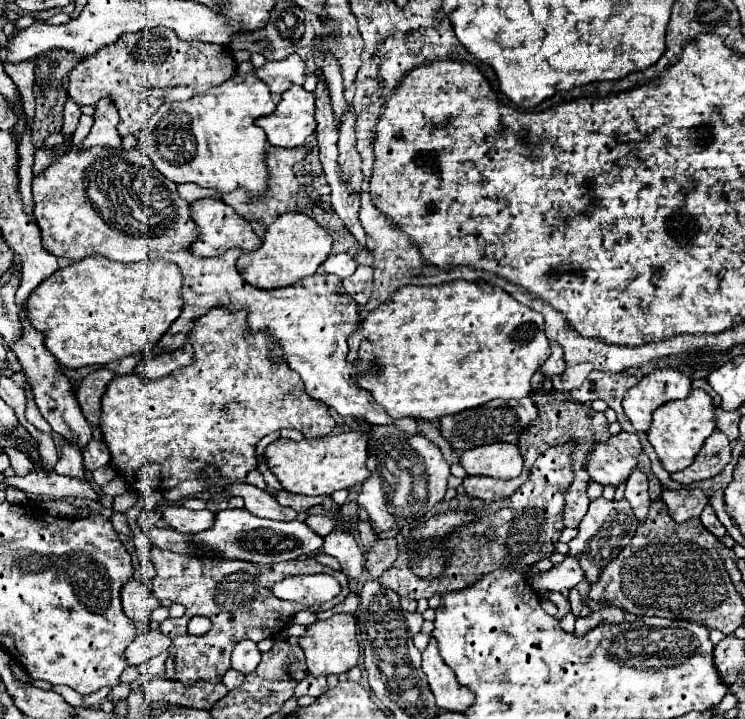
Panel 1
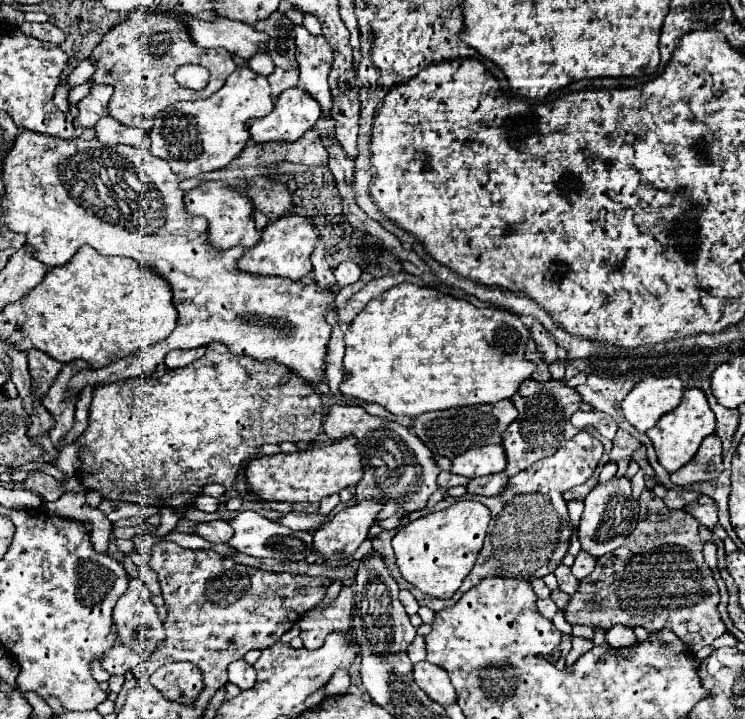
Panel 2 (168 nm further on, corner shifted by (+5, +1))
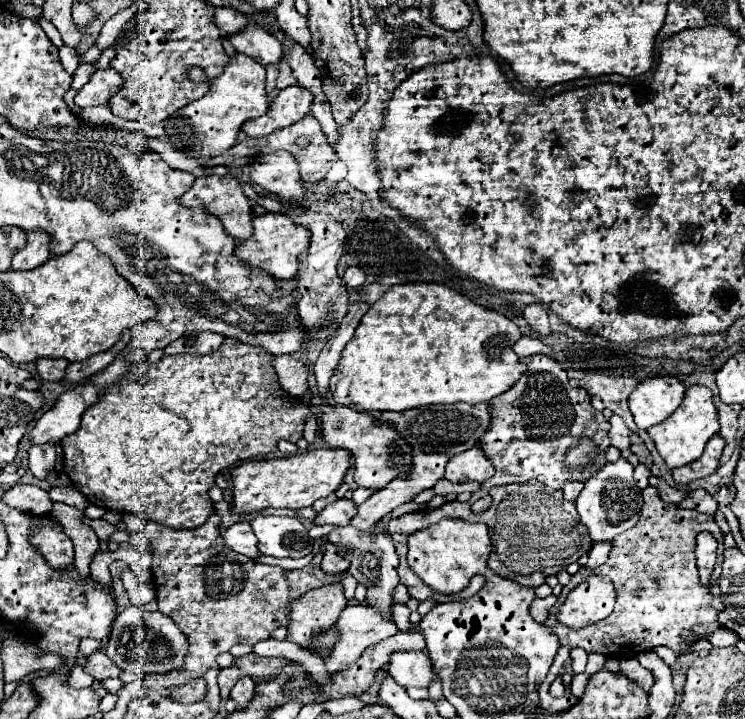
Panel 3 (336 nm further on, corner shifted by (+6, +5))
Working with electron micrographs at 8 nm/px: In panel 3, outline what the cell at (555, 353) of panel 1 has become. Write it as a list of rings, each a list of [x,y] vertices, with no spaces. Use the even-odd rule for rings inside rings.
[[[539,303],[527,305],[527,307],[523,309],[523,317],[525,317],[525,321],[531,325],[531,329],[537,331],[539,335],[549,335],[549,333],[551,333],[547,313],[545,313],[545,309],[543,309]]]

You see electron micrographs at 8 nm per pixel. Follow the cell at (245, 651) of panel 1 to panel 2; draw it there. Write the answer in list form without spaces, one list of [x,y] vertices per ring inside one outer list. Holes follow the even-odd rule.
[[[238,659],[238,661],[230,663],[230,667],[228,667],[228,681],[238,685],[240,689],[250,689],[256,681],[256,671],[250,663],[246,663],[244,659]]]

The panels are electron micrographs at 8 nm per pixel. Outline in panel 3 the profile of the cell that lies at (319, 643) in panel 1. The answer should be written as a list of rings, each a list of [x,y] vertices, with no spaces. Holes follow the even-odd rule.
[[[331,583],[319,589],[307,591],[303,597],[289,603],[289,625],[287,639],[305,645],[315,633],[329,629],[347,607],[343,597],[343,585]]]

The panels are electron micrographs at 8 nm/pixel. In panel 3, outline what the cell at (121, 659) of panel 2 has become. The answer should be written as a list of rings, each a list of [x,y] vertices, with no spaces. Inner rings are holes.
[[[93,653],[87,657],[87,665],[85,665],[85,671],[97,679],[97,681],[103,681],[107,677],[119,677],[121,675],[121,669],[117,669],[117,665],[111,663],[111,659],[105,655],[105,653]]]

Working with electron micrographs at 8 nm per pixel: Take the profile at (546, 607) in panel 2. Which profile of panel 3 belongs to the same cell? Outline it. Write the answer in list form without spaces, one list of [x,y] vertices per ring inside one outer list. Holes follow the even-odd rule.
[[[549,595],[549,597],[545,597],[545,599],[535,599],[533,603],[531,603],[531,609],[529,609],[529,613],[531,613],[531,617],[537,621],[537,623],[543,623],[547,617],[549,617],[549,607],[553,607],[555,605],[555,595]]]

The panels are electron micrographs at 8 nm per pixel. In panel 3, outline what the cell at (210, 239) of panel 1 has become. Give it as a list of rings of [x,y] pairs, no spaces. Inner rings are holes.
[[[211,175],[211,177],[195,179],[195,183],[189,187],[189,191],[181,195],[181,205],[183,207],[197,207],[197,205],[201,205],[209,215],[215,215],[223,223],[225,233],[235,237],[237,241],[245,241],[253,233],[251,201],[243,195],[243,189],[239,185],[239,181],[235,177],[231,177],[231,175],[223,175],[223,177]]]

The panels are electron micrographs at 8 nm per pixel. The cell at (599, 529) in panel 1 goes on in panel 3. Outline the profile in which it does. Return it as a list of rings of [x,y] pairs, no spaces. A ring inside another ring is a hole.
[[[619,457],[615,463],[605,463],[591,479],[585,481],[583,491],[575,499],[575,507],[581,515],[581,523],[589,529],[589,535],[595,543],[613,541],[619,533],[631,529],[639,521],[639,511],[643,507],[641,489],[633,479],[633,465]]]

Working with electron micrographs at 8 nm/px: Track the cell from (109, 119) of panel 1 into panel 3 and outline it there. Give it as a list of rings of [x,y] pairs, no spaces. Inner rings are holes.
[[[99,69],[93,73],[91,81],[77,93],[75,103],[79,107],[95,107],[95,105],[107,105],[109,99],[119,91],[123,85],[121,75],[113,69]]]

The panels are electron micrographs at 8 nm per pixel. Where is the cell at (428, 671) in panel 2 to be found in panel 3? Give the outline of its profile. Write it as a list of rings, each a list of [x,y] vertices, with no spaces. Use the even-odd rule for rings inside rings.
[[[395,651],[389,655],[387,673],[401,687],[429,687],[435,679],[431,661],[423,651]]]

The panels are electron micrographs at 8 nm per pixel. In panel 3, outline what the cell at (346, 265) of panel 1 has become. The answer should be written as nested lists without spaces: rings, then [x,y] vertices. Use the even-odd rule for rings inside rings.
[[[349,267],[349,269],[345,271],[345,275],[343,275],[343,281],[345,281],[345,285],[347,285],[349,289],[357,289],[357,287],[361,287],[363,281],[365,281],[365,271],[363,271],[361,267]]]

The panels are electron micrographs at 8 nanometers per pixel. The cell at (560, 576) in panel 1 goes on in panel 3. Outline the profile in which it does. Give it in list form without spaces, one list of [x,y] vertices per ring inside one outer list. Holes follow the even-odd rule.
[[[605,541],[605,543],[595,543],[593,549],[589,551],[589,563],[587,563],[587,567],[589,567],[589,569],[597,569],[599,565],[603,565],[603,563],[607,561],[607,557],[609,557],[611,547],[613,547],[613,543],[609,543],[609,541]]]

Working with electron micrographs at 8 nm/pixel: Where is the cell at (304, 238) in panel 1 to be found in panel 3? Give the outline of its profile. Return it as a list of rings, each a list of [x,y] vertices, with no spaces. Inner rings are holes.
[[[263,213],[253,219],[253,235],[235,247],[235,255],[245,265],[261,269],[273,279],[295,279],[299,267],[297,255],[305,251],[305,247],[309,247],[309,231],[305,231],[305,227],[293,225],[293,221],[287,215]]]

